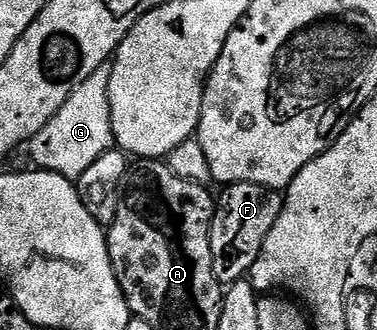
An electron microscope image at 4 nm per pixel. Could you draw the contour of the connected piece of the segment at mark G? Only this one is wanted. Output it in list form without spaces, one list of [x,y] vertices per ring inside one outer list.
[[[112,63],[100,65],[92,75],[56,110],[56,114],[28,141],[29,159],[38,170],[62,175],[76,182],[96,162],[96,158],[115,147],[112,110],[108,98],[108,82],[112,82]]]

